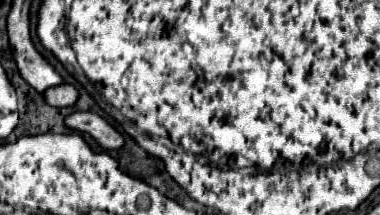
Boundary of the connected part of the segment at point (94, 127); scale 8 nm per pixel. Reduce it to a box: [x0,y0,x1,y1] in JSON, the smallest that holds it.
[65,112,123,150]

